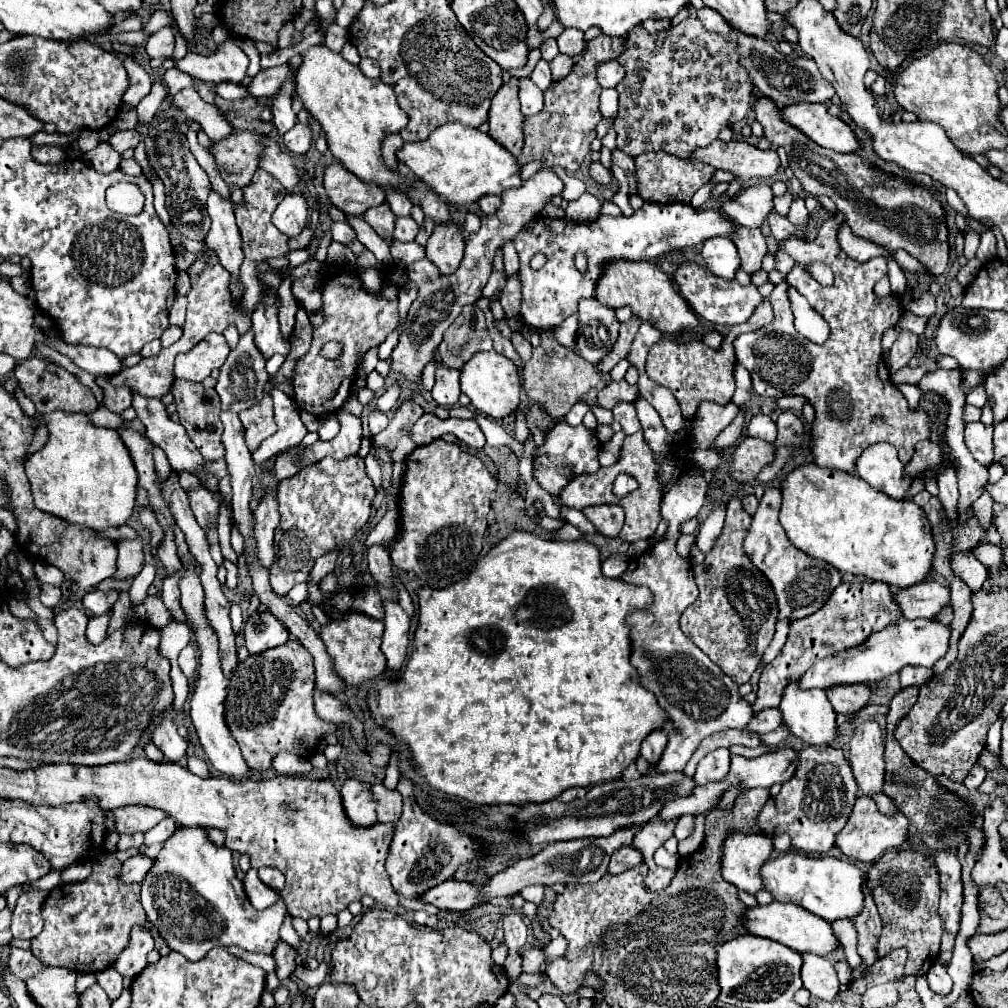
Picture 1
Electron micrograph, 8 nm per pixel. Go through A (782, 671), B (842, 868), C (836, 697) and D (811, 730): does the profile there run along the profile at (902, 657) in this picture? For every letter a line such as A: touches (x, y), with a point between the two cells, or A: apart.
A: touches (848, 649)
B: apart
C: touches (848, 685)
D: touches (810, 689)

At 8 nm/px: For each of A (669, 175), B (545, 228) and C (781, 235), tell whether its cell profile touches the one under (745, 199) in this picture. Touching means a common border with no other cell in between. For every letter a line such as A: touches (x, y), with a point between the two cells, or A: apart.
A: apart
B: touches (729, 217)
C: touches (768, 216)

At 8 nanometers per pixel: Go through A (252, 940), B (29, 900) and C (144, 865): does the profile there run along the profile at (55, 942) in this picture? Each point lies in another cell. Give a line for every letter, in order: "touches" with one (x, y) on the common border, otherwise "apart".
A: touches (143, 907)
B: touches (41, 916)
C: touches (126, 882)

